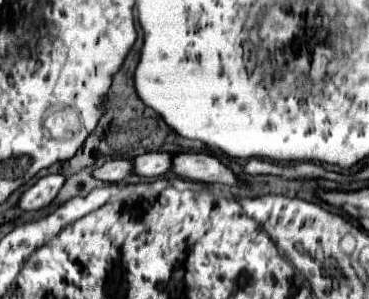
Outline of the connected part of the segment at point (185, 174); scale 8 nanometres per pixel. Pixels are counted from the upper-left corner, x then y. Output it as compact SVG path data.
M174 154L172 172L180 178L206 184L236 184L236 176L210 154Z

